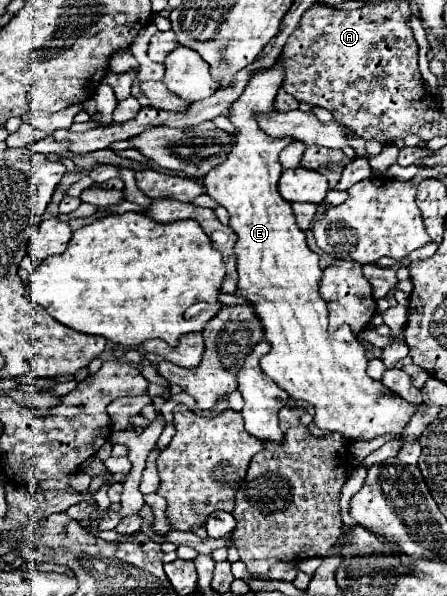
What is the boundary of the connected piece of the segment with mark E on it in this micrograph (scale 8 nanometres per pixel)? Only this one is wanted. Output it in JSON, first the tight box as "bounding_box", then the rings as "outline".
{"bounding_box":[203,57,417,443],"outline":[[[279,57],[279,61],[275,61],[275,65],[273,67],[269,67],[269,69],[259,69],[257,73],[253,73],[251,75],[251,79],[249,79],[249,83],[247,83],[247,87],[245,87],[245,91],[241,93],[241,97],[229,107],[229,119],[231,119],[231,123],[235,125],[235,133],[233,133],[233,145],[231,145],[231,151],[229,151],[229,155],[227,155],[227,159],[221,163],[221,165],[217,165],[217,167],[213,167],[205,177],[203,177],[203,185],[207,187],[207,193],[219,203],[219,205],[223,205],[227,211],[229,211],[229,227],[235,231],[235,235],[237,235],[237,243],[235,243],[235,255],[237,255],[237,275],[239,275],[239,279],[237,279],[237,287],[239,287],[239,293],[249,301],[249,303],[253,303],[255,305],[255,311],[257,311],[257,315],[261,317],[261,323],[263,323],[263,329],[265,329],[265,337],[267,337],[267,341],[271,343],[271,351],[261,359],[261,369],[279,385],[279,387],[283,387],[287,393],[289,393],[289,397],[291,399],[295,399],[295,401],[299,401],[299,399],[303,399],[303,401],[307,401],[307,403],[311,403],[313,405],[313,411],[315,411],[315,415],[313,415],[313,423],[319,427],[319,429],[327,429],[327,431],[337,431],[337,433],[341,433],[341,437],[345,437],[345,441],[347,443],[353,443],[353,441],[369,441],[369,439],[375,439],[375,437],[381,437],[381,435],[391,435],[391,441],[401,441],[401,443],[405,443],[405,439],[403,439],[403,431],[405,431],[405,427],[407,427],[407,423],[411,421],[411,417],[413,417],[413,413],[417,411],[417,407],[415,405],[411,405],[411,403],[407,403],[407,401],[403,401],[401,397],[397,397],[395,393],[391,393],[391,389],[389,387],[385,387],[383,385],[383,381],[375,381],[375,379],[371,379],[367,373],[365,373],[365,369],[367,369],[367,349],[363,347],[363,343],[359,343],[357,341],[357,337],[351,333],[351,329],[349,327],[339,327],[333,335],[329,335],[328,333],[328,311],[327,311],[327,301],[319,295],[319,283],[321,283],[321,275],[323,275],[323,271],[321,271],[321,267],[319,267],[319,255],[317,253],[313,253],[309,247],[307,247],[307,241],[305,241],[305,235],[303,235],[303,231],[297,227],[297,223],[295,223],[295,215],[293,215],[293,211],[291,211],[291,203],[287,203],[281,195],[279,195],[279,189],[277,189],[277,183],[279,183],[279,179],[281,179],[281,173],[283,173],[283,167],[281,167],[281,163],[279,163],[279,153],[291,143],[289,141],[289,137],[283,137],[283,139],[275,139],[275,137],[269,137],[259,125],[257,125],[257,117],[259,115],[265,115],[265,113],[271,113],[273,111],[273,101],[275,101],[275,95],[277,95],[277,89],[281,87],[281,83],[283,83],[283,65],[281,65],[281,57]]]}

